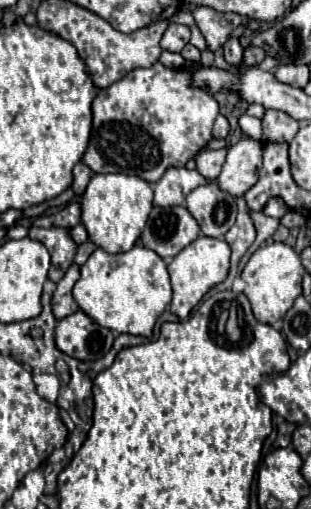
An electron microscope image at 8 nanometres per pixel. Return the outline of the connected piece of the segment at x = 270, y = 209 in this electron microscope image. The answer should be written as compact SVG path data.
M270 199L270 201L266 203L266 207L264 207L264 213L266 213L266 215L278 217L278 219L284 217L286 211L288 211L288 207L286 207L286 203L284 203L282 199Z

